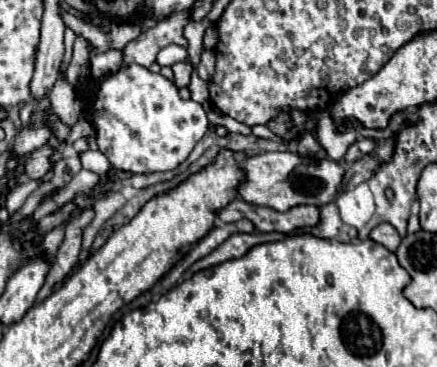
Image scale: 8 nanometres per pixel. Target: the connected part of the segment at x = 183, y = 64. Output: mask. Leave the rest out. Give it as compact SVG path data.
M189 59L179 61L173 65L173 73L175 73L175 83L177 87L187 87L191 81L191 73L193 73L193 65Z

